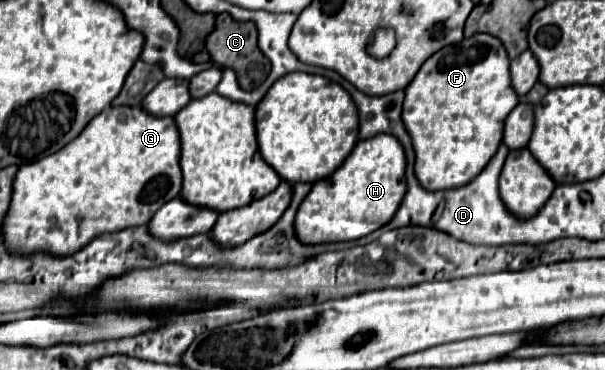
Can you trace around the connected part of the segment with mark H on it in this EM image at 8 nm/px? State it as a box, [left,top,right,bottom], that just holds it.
[295,134,405,244]

